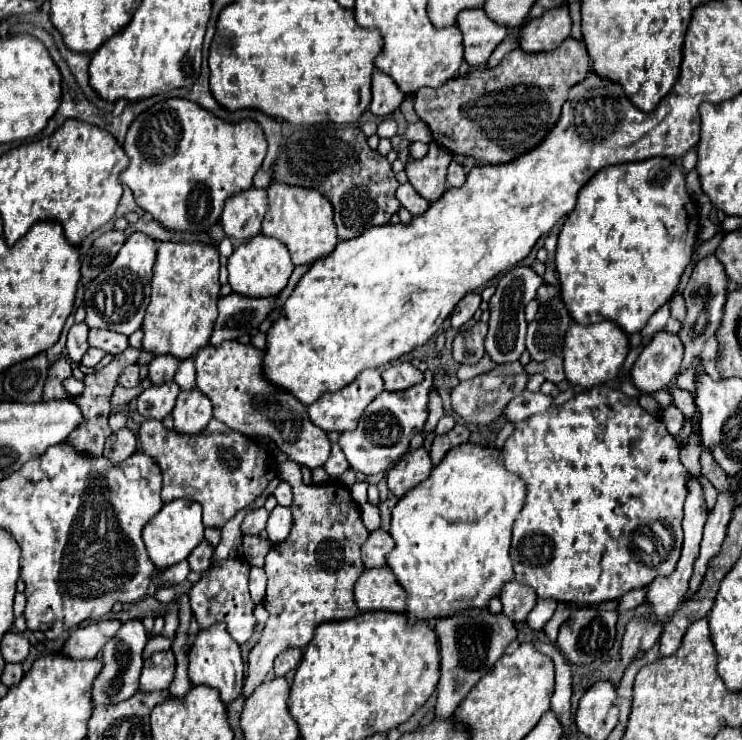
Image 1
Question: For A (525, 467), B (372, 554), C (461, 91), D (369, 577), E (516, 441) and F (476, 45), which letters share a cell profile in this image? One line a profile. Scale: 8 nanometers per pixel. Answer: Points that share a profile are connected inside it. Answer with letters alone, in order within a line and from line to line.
A E
B
C
D
F

